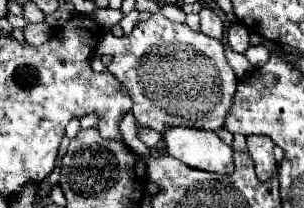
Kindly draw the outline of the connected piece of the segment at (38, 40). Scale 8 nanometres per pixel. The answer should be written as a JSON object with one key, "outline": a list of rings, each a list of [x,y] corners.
{"outline":[[[29,24],[23,34],[25,34],[27,44],[31,44],[31,46],[41,46],[41,44],[45,44],[47,40],[53,38],[55,30],[53,30],[51,26],[47,26],[47,24]]]}

